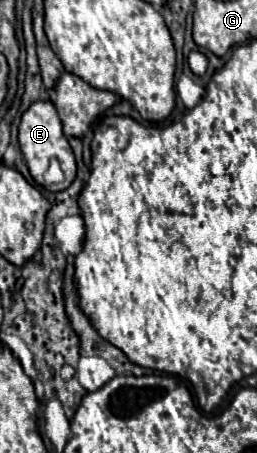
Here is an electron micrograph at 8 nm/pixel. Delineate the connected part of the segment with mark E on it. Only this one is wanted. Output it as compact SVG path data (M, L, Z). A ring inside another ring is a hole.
M35 101L21 117L21 123L19 123L19 149L25 157L25 163L29 167L29 173L31 177L43 185L43 173L47 171L49 167L49 161L55 157L59 163L61 163L61 169L65 173L65 181L55 185L55 189L51 191L63 191L71 185L71 181L75 179L75 171L77 171L77 165L75 165L75 157L73 157L73 149L67 141L67 137L63 135L61 131L61 121L59 121L59 115L57 115L57 109L53 107L51 101Z

